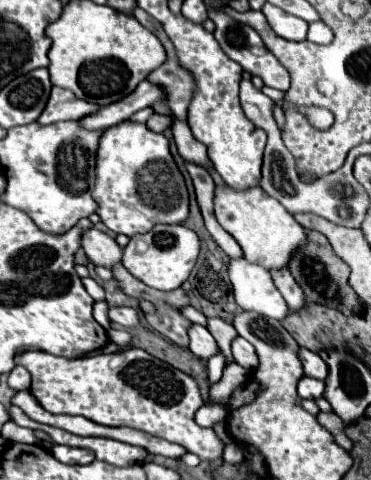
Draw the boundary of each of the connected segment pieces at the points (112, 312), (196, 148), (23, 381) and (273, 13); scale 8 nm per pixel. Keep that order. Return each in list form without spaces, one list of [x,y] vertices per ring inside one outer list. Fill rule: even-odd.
[[[128,306],[108,308],[108,318],[110,318],[110,322],[116,322],[124,328],[134,328],[138,324],[138,312],[134,308],[128,308]]]
[[[172,116],[172,134],[174,134],[174,142],[176,142],[176,148],[180,152],[180,156],[188,162],[194,162],[194,164],[200,164],[200,166],[210,166],[210,160],[208,160],[208,154],[206,154],[206,148],[202,142],[198,142],[188,124],[174,118]]]
[[[15,366],[8,377],[8,385],[15,391],[27,390],[31,386],[31,376],[22,366]]]
[[[264,4],[262,8],[262,14],[266,16],[268,24],[272,26],[272,30],[284,38],[284,40],[292,40],[292,42],[300,42],[306,38],[306,30],[308,30],[308,24],[298,18],[298,16],[292,16],[284,10],[280,10],[278,6],[272,6],[272,4]]]

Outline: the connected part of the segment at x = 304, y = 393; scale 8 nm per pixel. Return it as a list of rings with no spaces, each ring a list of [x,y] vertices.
[[[302,376],[300,382],[298,382],[298,396],[300,398],[310,398],[310,400],[316,400],[324,394],[324,382],[316,380],[316,378],[308,378],[308,376]]]

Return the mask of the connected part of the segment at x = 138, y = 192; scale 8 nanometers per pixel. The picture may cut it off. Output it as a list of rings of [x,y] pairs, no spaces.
[[[122,122],[102,134],[96,156],[96,186],[92,190],[92,198],[98,204],[96,214],[100,216],[100,220],[116,234],[144,234],[156,224],[180,224],[188,218],[188,190],[180,170],[170,156],[168,140],[164,138],[164,134],[150,132],[144,124]]]

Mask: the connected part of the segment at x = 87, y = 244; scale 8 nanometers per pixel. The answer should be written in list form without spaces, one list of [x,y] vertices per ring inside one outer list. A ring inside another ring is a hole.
[[[88,228],[80,236],[80,244],[82,244],[82,250],[86,252],[86,256],[90,258],[90,262],[94,262],[98,266],[112,268],[114,264],[120,262],[122,248],[106,232],[100,232],[96,228]]]

